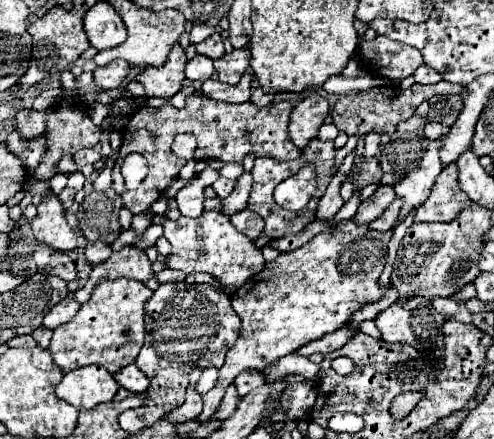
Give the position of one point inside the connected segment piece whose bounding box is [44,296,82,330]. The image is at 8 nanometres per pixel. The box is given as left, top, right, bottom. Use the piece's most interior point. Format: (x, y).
(61, 313)

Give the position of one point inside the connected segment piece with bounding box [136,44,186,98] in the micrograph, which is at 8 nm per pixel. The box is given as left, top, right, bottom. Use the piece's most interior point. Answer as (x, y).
(166, 81)

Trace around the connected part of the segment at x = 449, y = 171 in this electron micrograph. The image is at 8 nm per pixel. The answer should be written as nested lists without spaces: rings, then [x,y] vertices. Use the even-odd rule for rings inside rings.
[[[450,164],[440,172],[432,186],[430,198],[416,210],[418,222],[452,222],[460,210],[466,210],[472,204],[468,194],[460,190],[456,164]]]

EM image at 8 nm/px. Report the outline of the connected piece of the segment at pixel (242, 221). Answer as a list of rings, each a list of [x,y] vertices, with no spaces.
[[[242,210],[242,212],[234,214],[230,220],[232,220],[232,224],[234,224],[240,232],[244,232],[250,240],[258,240],[260,234],[262,234],[262,230],[264,230],[264,220],[262,220],[262,216],[258,216],[258,214],[252,212],[252,210]]]

